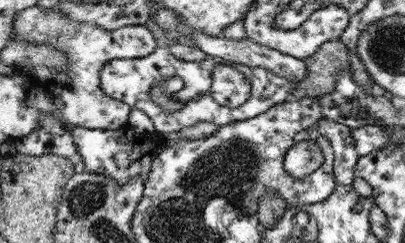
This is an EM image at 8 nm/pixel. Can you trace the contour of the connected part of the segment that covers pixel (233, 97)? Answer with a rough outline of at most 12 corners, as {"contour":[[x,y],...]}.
{"contour":[[230,64],[216,65],[210,92],[238,108],[251,97],[250,79]]}

